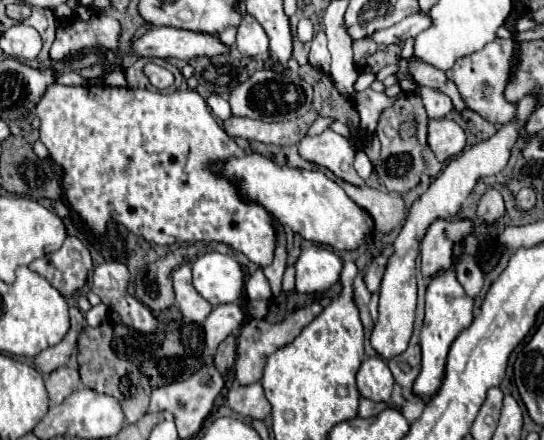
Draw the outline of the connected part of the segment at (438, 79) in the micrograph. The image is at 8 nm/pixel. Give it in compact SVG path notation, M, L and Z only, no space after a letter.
M413 57L407 59L407 67L409 67L409 73L417 79L417 83L427 85L431 89L437 89L437 91L449 95L453 105L455 105L455 111L465 109L465 103L463 103L463 99L461 99L461 95L457 91L457 85L453 81L449 81L443 71L439 71L437 67L433 67L429 63L421 63L419 59L413 59Z

